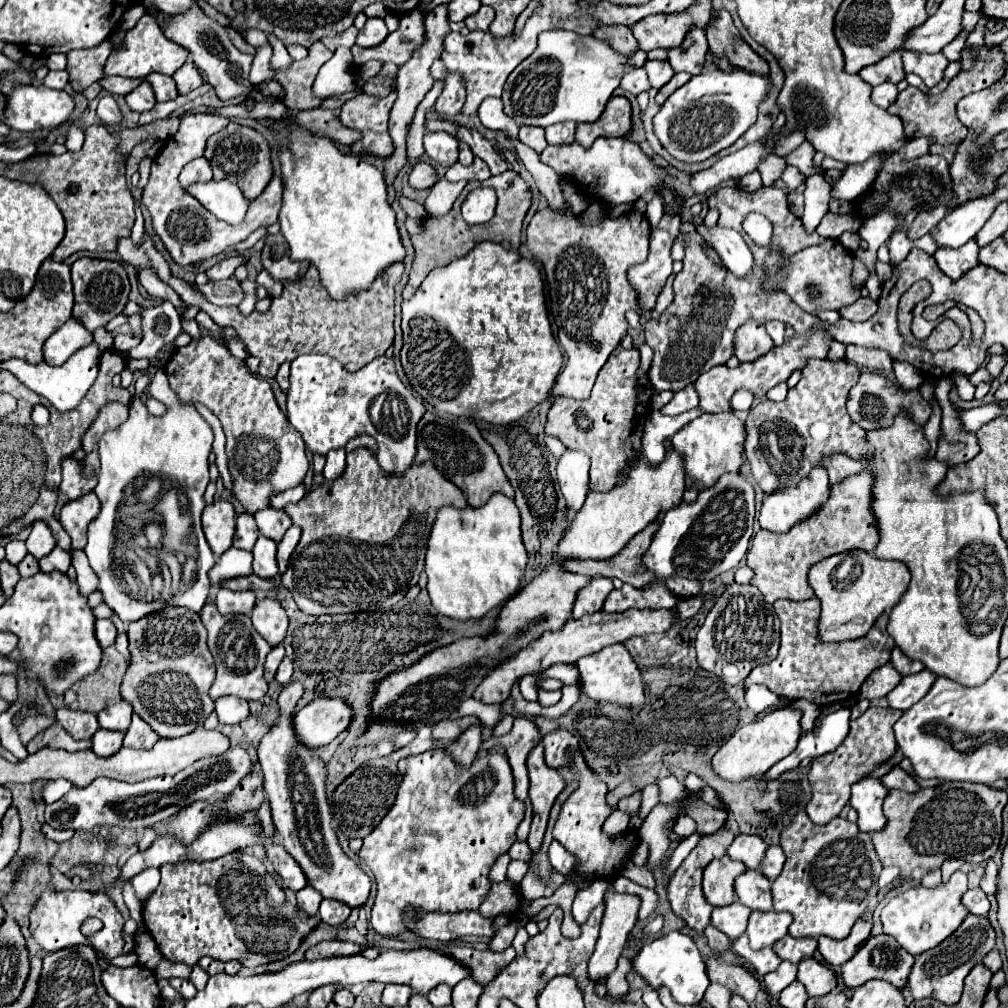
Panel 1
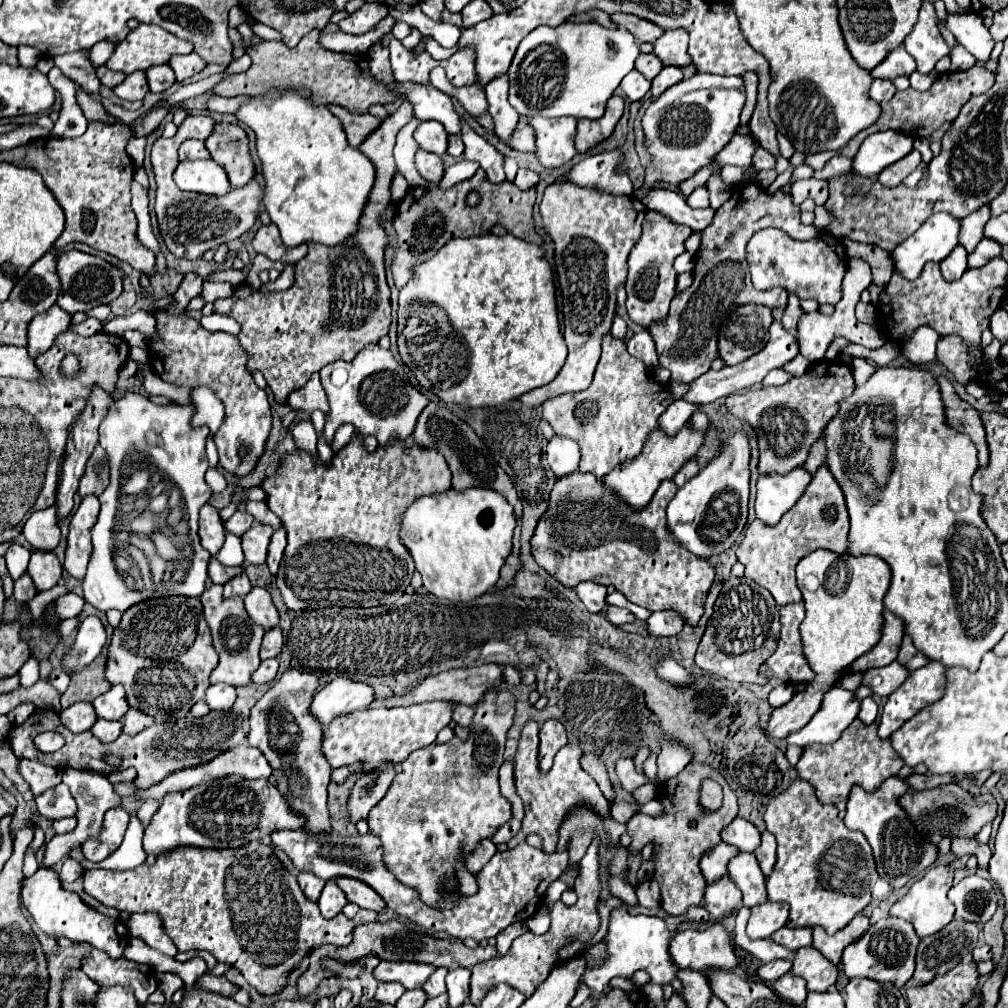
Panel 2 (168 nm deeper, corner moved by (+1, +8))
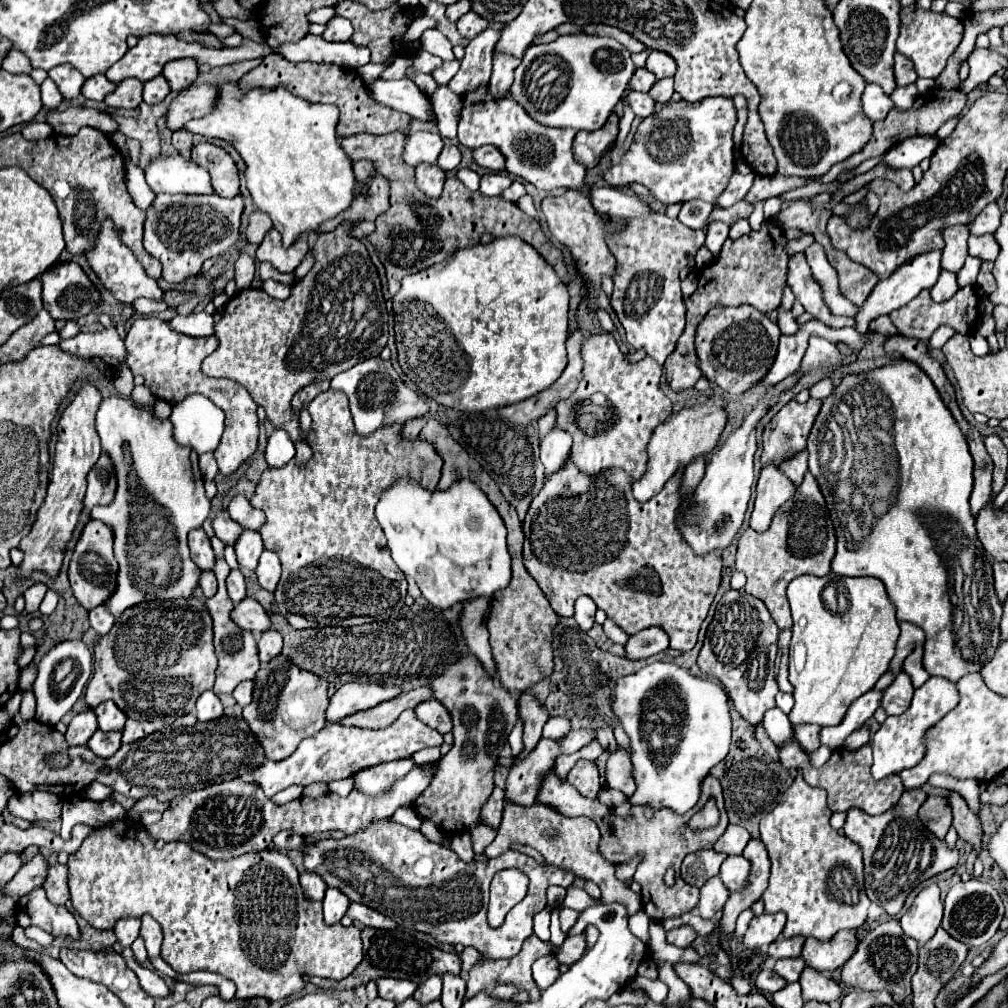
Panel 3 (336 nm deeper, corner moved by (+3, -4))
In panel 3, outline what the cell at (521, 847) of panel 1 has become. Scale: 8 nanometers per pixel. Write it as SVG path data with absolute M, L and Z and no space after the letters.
M475 826L475 828L471 828L469 830L469 834L471 834L471 844L473 844L473 852L475 854L483 854L483 850L493 842L493 838L497 836L497 830L493 830L493 828L485 828L485 826Z

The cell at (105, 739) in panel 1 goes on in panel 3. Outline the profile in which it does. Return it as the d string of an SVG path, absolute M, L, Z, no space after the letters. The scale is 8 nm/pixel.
M97 730L91 736L91 740L87 742L87 746L93 750L93 754L97 754L101 758L109 758L121 746L121 732L103 732L103 730Z

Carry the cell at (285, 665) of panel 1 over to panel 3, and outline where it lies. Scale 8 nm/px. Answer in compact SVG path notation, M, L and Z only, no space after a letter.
M243 682L233 690L233 698L239 706L247 706L251 700L251 692L253 692L253 682Z

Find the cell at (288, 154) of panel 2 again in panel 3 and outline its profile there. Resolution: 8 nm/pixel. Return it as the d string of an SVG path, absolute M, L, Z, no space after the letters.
M235 80L221 82L217 104L213 112L203 118L195 118L185 124L193 134L207 138L221 138L233 144L245 162L245 182L255 206L267 212L273 220L273 228L283 236L283 244L289 246L299 234L315 232L321 222L335 218L349 208L353 200L355 176L349 156L345 156L335 134L339 110L333 104L313 104L293 96L283 86L279 88L249 88L243 92Z

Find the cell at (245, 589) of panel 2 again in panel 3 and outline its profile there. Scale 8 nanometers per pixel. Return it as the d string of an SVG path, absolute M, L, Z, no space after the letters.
M231 570L229 576L227 576L227 592L229 592L229 598L239 604L243 598L245 598L245 578L239 570Z

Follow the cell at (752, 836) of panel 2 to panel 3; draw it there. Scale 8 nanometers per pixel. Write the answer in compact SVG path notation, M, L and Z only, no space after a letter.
M729 824L725 834L715 842L715 850L717 852L723 852L723 854L741 854L745 844L749 842L749 832L743 828L743 826L737 826L737 824Z

